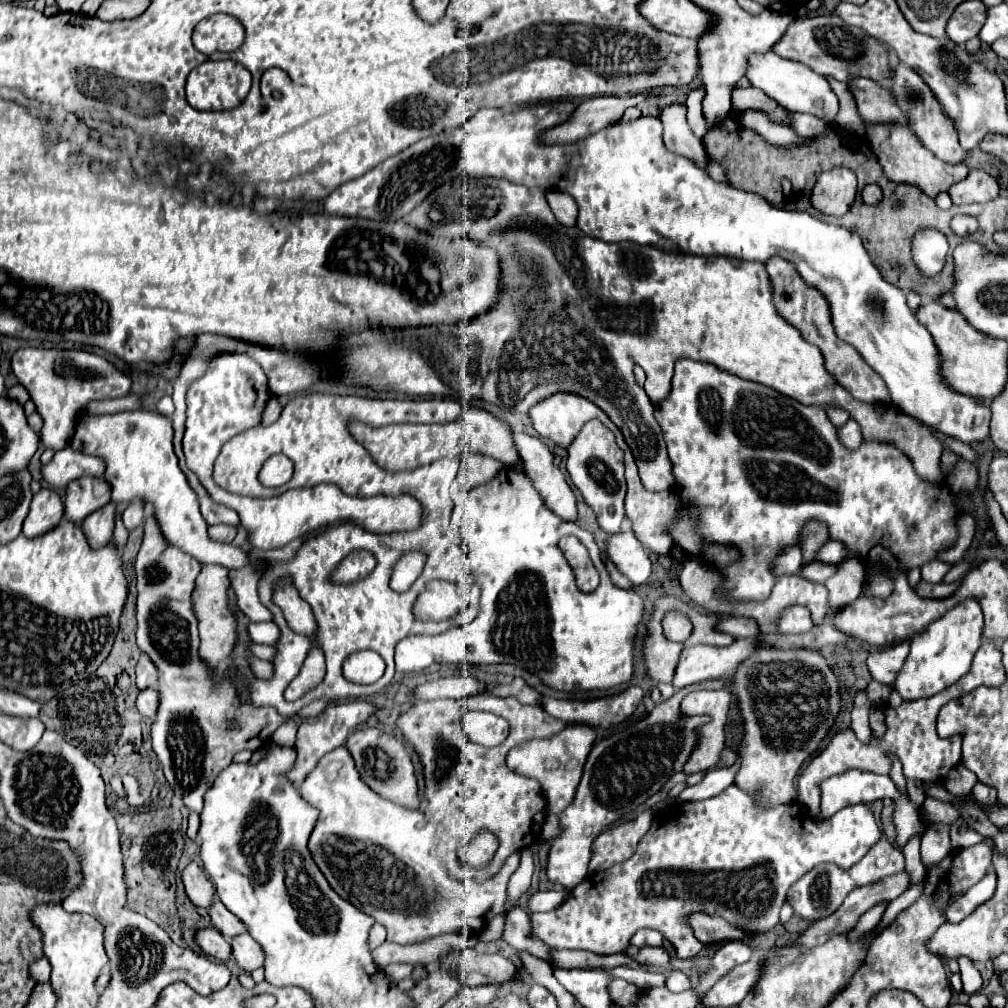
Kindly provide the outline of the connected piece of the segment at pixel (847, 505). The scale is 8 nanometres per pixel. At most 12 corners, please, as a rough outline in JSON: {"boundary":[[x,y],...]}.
{"boundary":[[678,359],[656,405],[670,535],[736,545],[736,599],[808,519],[908,571],[956,541],[946,483],[848,451],[824,409]]}

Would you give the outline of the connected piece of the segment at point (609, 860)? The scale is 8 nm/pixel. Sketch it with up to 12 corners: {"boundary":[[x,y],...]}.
{"boundary":[[652,811],[602,831],[588,871],[604,871],[634,855]]}

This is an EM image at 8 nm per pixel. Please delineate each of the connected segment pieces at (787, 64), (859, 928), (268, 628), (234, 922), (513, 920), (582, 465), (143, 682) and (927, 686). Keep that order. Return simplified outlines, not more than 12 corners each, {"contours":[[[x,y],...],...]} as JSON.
{"contours":[[[774,51],[748,57],[744,75],[784,109],[832,123],[828,81]],[[876,905],[860,917],[850,937],[876,927],[888,905]],[[250,623],[254,643],[274,645],[278,627],[272,623]],[[218,899],[208,915],[228,939],[246,931],[242,921],[232,915]],[[522,907],[508,913],[502,941],[514,949],[550,961],[540,941],[530,937],[528,913]],[[588,421],[566,469],[606,533],[624,513],[624,453]],[[142,653],[136,665],[138,689],[156,687],[156,667]],[[978,599],[912,637],[894,683],[904,701],[932,697],[972,667]]]}

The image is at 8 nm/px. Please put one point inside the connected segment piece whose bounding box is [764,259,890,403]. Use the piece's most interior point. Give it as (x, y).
(802, 306)

